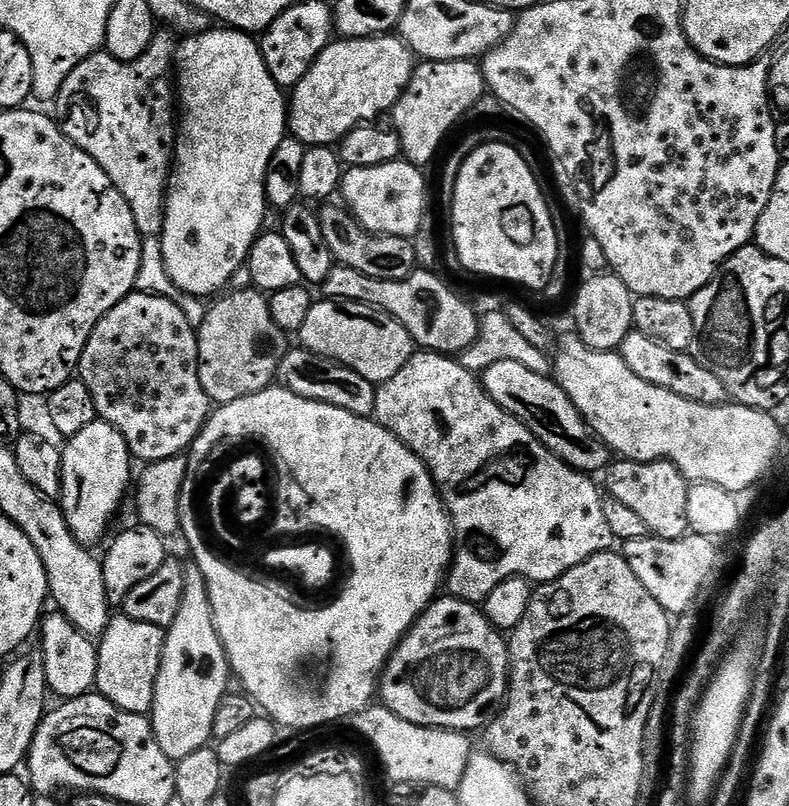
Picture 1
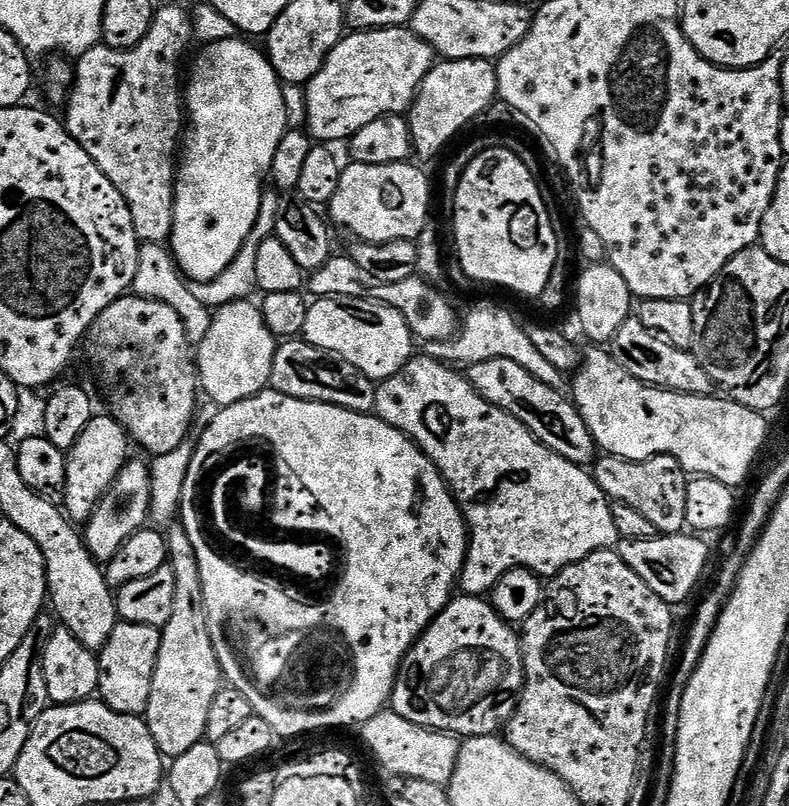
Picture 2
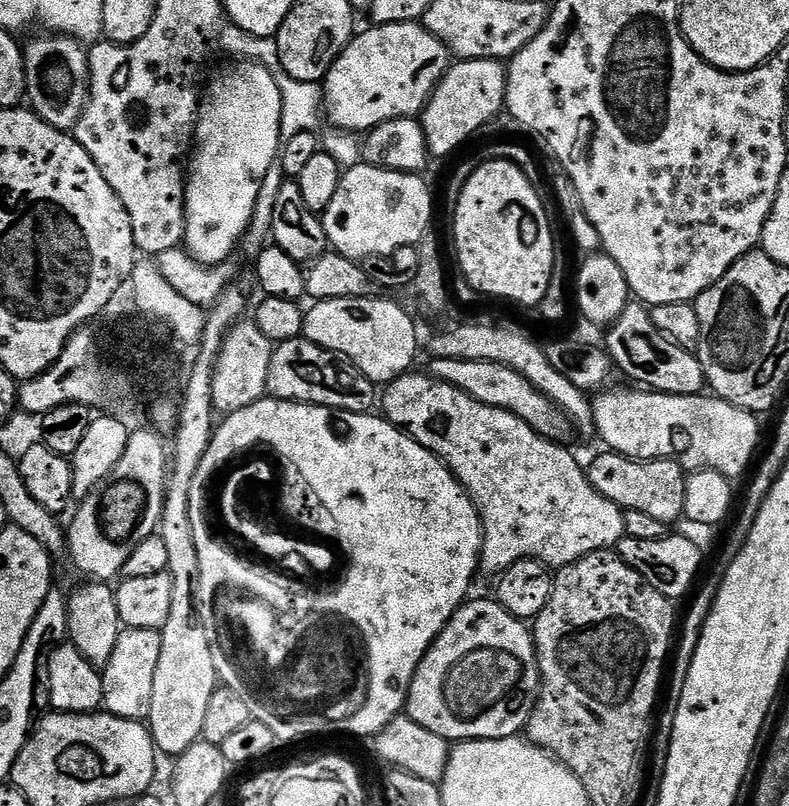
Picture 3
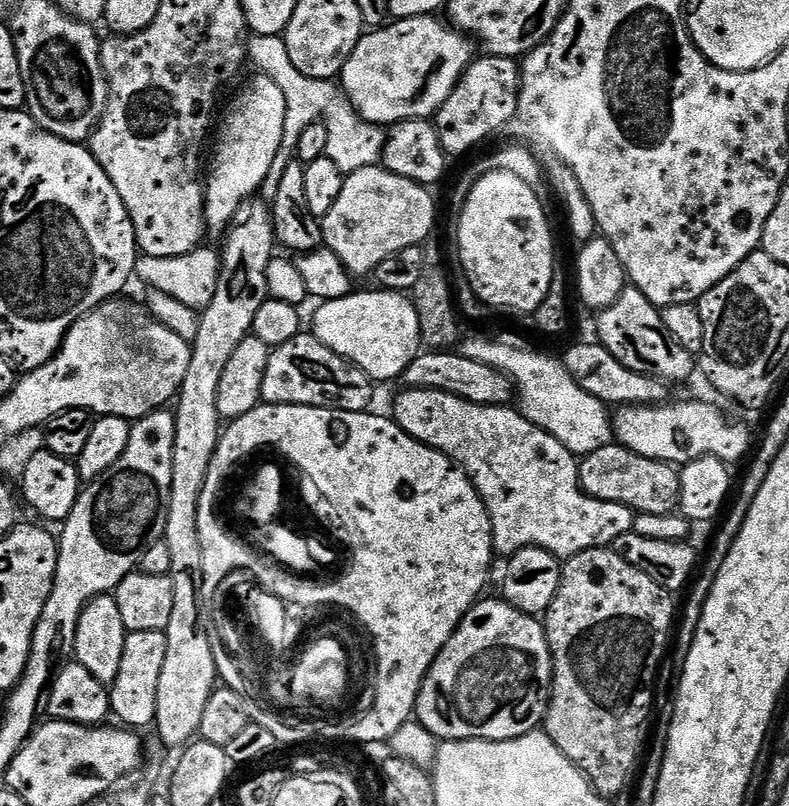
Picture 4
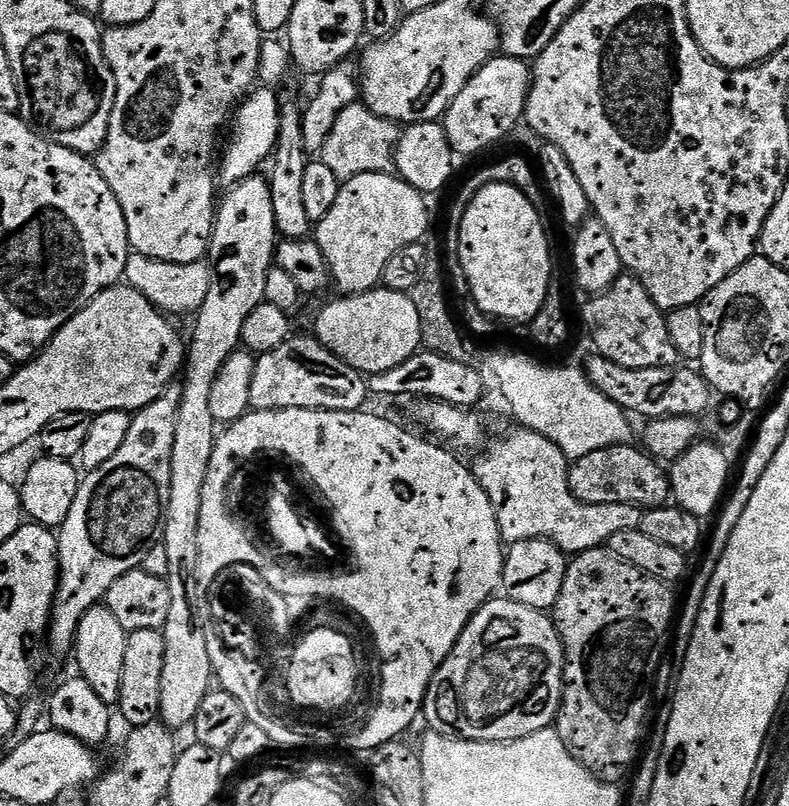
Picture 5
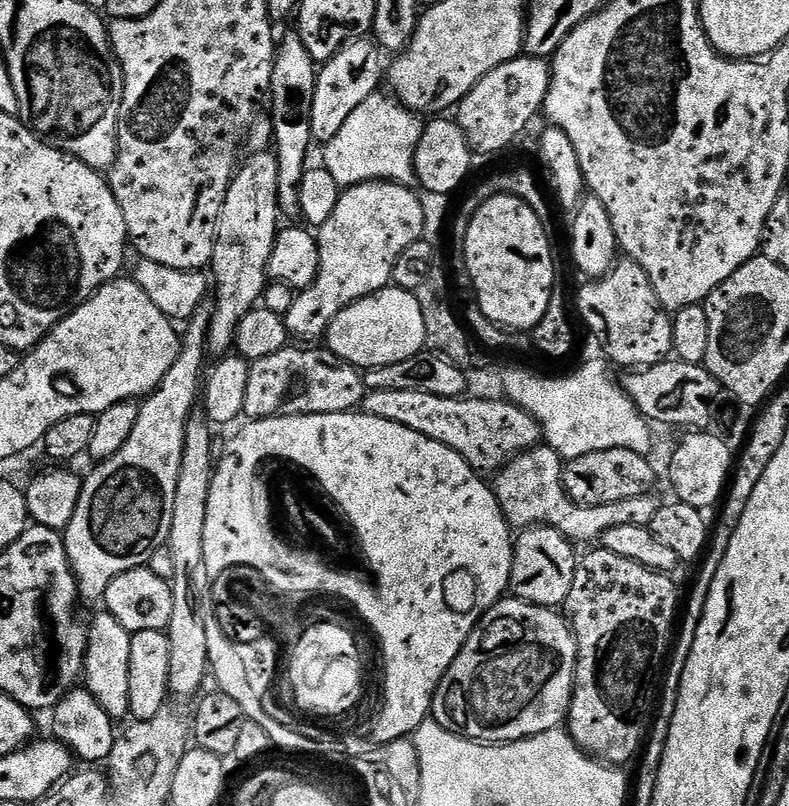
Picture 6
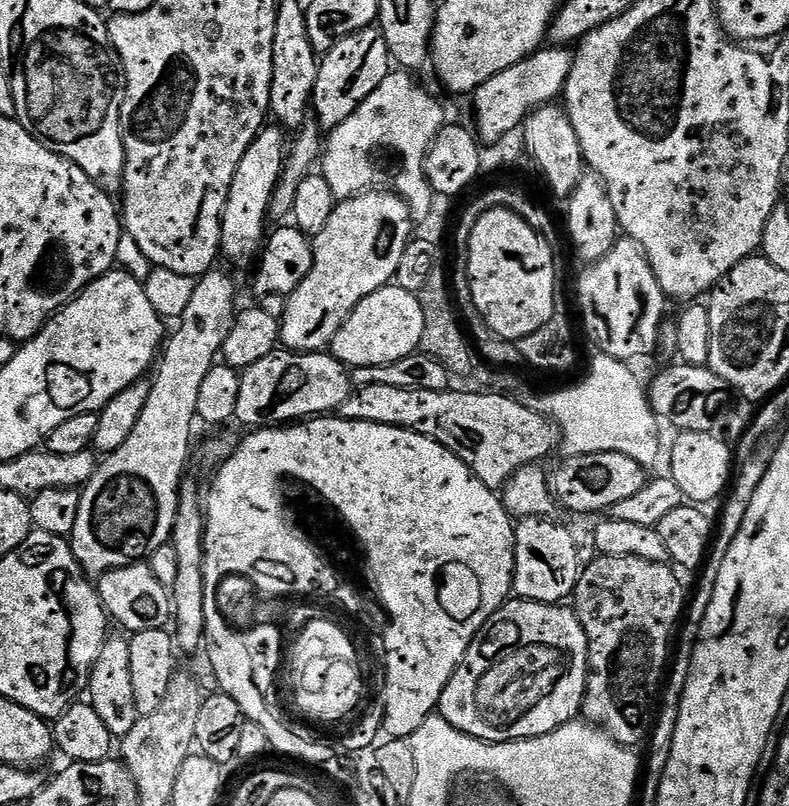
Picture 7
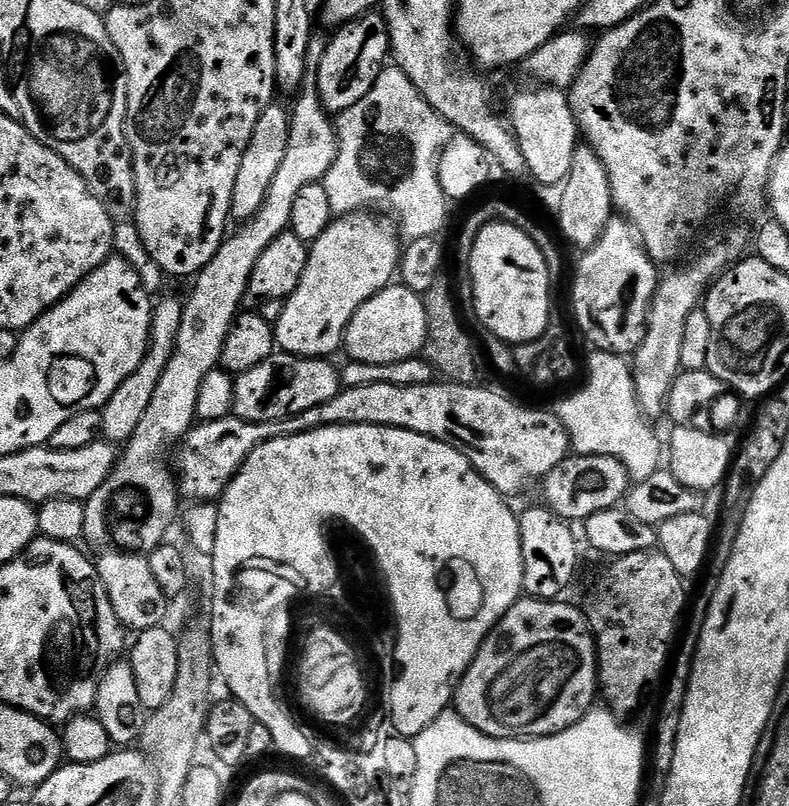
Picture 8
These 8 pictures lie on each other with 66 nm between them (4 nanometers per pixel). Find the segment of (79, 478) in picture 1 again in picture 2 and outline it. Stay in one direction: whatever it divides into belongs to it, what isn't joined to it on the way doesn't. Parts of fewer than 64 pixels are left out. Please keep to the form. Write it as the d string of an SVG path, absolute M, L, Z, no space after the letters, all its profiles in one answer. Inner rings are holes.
M110 414L93 415L90 426L78 434L78 442L67 449L66 490L64 491L63 511L69 520L77 526L88 523L96 504L110 490L124 465L130 459L130 441L126 430Z

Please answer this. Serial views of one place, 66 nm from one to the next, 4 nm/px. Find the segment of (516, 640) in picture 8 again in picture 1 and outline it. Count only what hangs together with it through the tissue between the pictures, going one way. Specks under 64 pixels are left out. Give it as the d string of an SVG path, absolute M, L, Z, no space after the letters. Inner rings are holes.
M444 594L432 601L432 605L416 619L416 625L392 651L378 681L378 696L385 708L406 722L472 734L475 728L485 727L496 696L503 697L507 693L508 665L507 639L484 617L483 611L475 604Z

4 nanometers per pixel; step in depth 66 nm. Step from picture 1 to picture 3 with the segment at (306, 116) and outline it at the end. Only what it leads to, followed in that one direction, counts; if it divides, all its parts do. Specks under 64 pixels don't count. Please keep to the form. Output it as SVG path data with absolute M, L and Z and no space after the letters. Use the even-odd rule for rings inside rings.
M423 23L377 24L368 26L362 32L353 35L346 50L342 50L322 82L326 120L333 124L333 129L343 130L348 134L367 134L371 128L377 128L382 122L401 120L403 116L419 117L428 105L432 91L439 86L440 79L447 74L450 67L448 48L437 36L430 34Z

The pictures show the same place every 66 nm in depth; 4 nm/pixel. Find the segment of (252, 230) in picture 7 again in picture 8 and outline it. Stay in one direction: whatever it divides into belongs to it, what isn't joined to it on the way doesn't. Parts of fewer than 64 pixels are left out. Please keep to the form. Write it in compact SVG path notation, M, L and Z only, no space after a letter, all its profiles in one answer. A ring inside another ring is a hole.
M273 102L262 110L262 118L258 118L258 126L254 126L254 134L250 138L250 146L246 146L246 154L242 154L242 166L238 166L238 178L234 181L234 198L232 199L231 219L243 222L254 218L266 202L266 194L274 182L274 174L278 174L282 162L286 159L286 146L290 146L290 130L292 129L292 113L279 102Z

